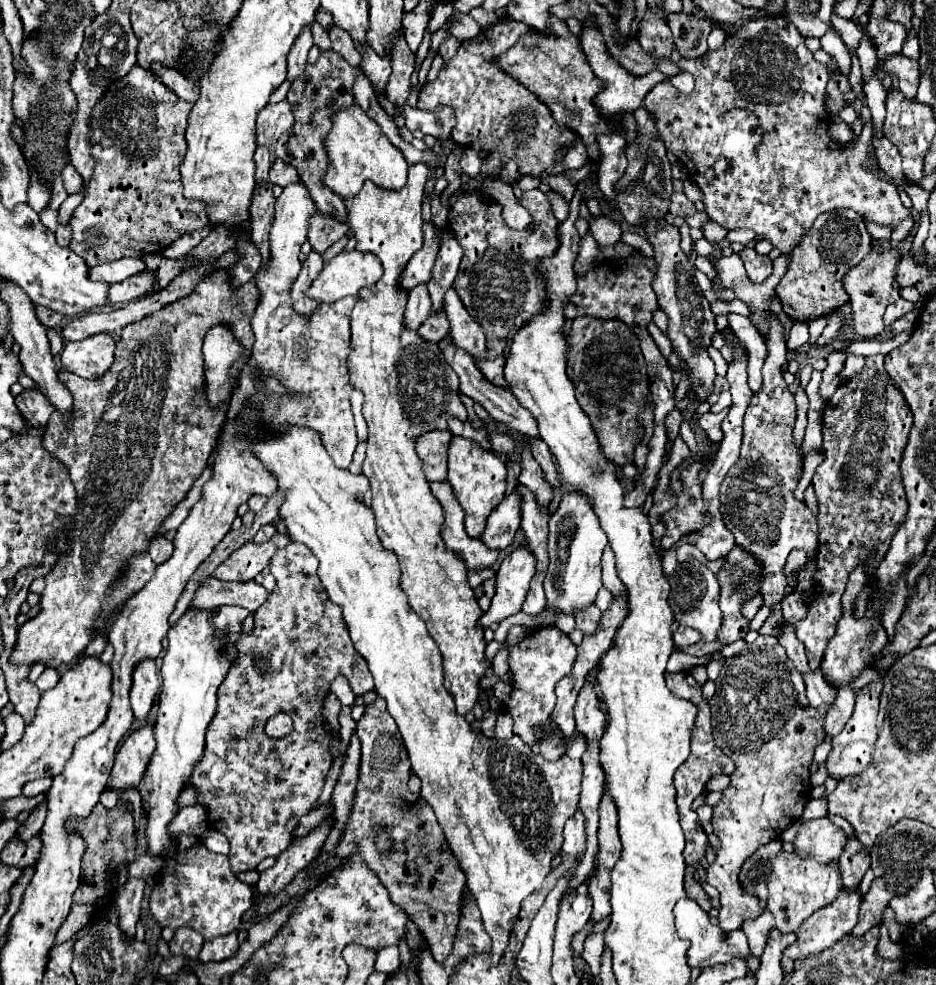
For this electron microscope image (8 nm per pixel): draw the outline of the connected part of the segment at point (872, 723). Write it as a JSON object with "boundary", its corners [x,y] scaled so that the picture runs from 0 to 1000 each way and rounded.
{"boundary":[[[939,687],[937,691],[928,693],[926,697],[922,697],[916,706],[916,714],[911,721],[911,728],[907,730],[907,734],[903,736],[903,740],[890,748],[888,756],[890,762],[884,769],[884,787],[890,791],[903,791],[905,787],[918,787],[918,783],[924,783],[931,777],[933,771],[933,760],[937,750],[937,720],[939,720],[939,704],[943,699],[943,687]]]}

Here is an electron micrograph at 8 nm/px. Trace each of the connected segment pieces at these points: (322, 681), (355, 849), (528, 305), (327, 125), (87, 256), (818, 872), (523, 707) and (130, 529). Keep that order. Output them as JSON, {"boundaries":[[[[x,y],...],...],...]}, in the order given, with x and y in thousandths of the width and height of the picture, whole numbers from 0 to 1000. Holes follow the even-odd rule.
{"boundaries":[[[[309,551],[292,563],[287,578],[296,588],[296,594],[285,612],[272,620],[272,639],[260,643],[253,653],[255,669],[238,691],[240,706],[232,706],[232,724],[221,740],[219,766],[208,777],[204,789],[204,797],[213,801],[210,813],[223,821],[223,838],[236,844],[247,856],[245,874],[251,888],[272,882],[283,870],[300,868],[313,856],[313,842],[317,842],[319,831],[332,825],[345,803],[356,771],[343,720],[354,691],[360,685],[369,685],[381,708],[399,699],[399,687],[390,669],[379,661],[375,649],[371,649],[371,637],[362,616],[349,608],[349,602],[341,592],[337,563],[322,551]],[[294,724],[313,728],[313,742],[304,748],[304,760],[290,760],[290,750],[281,744],[283,732]]],[[[403,708],[390,718],[388,728],[381,732],[381,746],[386,750],[388,766],[377,827],[360,860],[358,872],[347,878],[349,888],[375,866],[384,866],[392,874],[394,882],[399,882],[409,894],[409,898],[416,903],[418,915],[426,917],[426,921],[435,929],[439,929],[446,941],[452,945],[463,972],[473,978],[482,968],[484,953],[488,947],[488,937],[493,931],[490,915],[497,903],[497,888],[486,870],[471,866],[475,848],[460,819],[456,819],[450,807],[439,805],[435,801],[435,793],[439,789],[439,775],[435,769],[435,760],[431,758],[426,738],[422,730],[418,730],[409,708]],[[405,838],[413,840],[416,848],[424,856],[424,862],[416,870],[405,868],[401,862],[401,842]]],[[[576,192],[569,194],[561,194],[559,202],[554,204],[561,212],[565,212],[567,220],[569,220],[569,237],[561,237],[561,235],[550,235],[546,230],[542,230],[542,226],[535,222],[535,208],[516,200],[514,196],[493,196],[490,202],[486,204],[486,208],[480,214],[480,228],[486,237],[486,243],[490,245],[490,249],[495,251],[495,263],[493,263],[493,271],[490,271],[490,279],[486,281],[484,293],[490,297],[497,314],[501,316],[501,320],[516,332],[518,340],[520,340],[520,364],[516,369],[510,369],[512,375],[516,377],[516,381],[535,393],[542,393],[540,385],[537,385],[537,371],[540,364],[544,360],[544,352],[546,352],[546,344],[550,340],[550,336],[567,324],[567,320],[574,320],[576,316],[580,316],[580,285],[576,281],[574,275],[574,263],[576,261],[587,261],[593,253],[595,253],[595,228],[597,224],[591,218],[589,206],[584,204],[582,196]]],[[[354,50],[345,52],[341,62],[337,66],[328,66],[324,76],[313,82],[313,86],[307,94],[307,103],[313,109],[315,127],[311,129],[309,135],[300,137],[298,143],[294,145],[296,159],[300,159],[302,163],[317,170],[319,182],[330,192],[332,202],[339,208],[339,214],[345,214],[345,218],[354,218],[354,220],[371,218],[371,210],[369,210],[366,202],[362,198],[354,196],[354,192],[345,186],[345,178],[351,170],[351,157],[347,153],[347,141],[356,129],[354,117],[364,113],[364,111],[379,107],[379,98],[375,92],[375,88],[379,84],[379,76],[388,76],[388,72],[384,68],[375,68],[358,52],[354,52]]],[[[142,68],[131,80],[125,80],[125,84],[119,84],[119,88],[114,88],[114,96],[110,96],[110,101],[106,101],[106,105],[97,111],[97,155],[101,161],[101,172],[99,178],[93,186],[91,192],[91,202],[87,204],[87,208],[80,212],[78,220],[76,220],[76,232],[78,232],[78,243],[76,243],[76,253],[87,259],[97,271],[108,269],[108,267],[116,267],[123,263],[131,263],[131,261],[155,261],[159,257],[172,257],[174,253],[178,253],[185,245],[189,245],[193,239],[198,237],[206,237],[217,232],[223,222],[221,222],[221,208],[217,204],[206,204],[206,202],[198,202],[196,200],[196,186],[191,186],[191,165],[196,163],[198,151],[200,151],[200,143],[198,143],[198,131],[200,131],[200,121],[204,115],[204,105],[191,101],[166,74],[153,70],[153,68]]],[[[834,864],[826,874],[826,884],[822,888],[822,925],[826,927],[828,941],[839,947],[849,947],[858,935],[869,929],[873,923],[890,917],[894,909],[901,903],[896,880],[892,876],[888,878],[877,878],[869,872],[856,872],[849,866],[839,866]]],[[[593,635],[576,637],[565,643],[554,655],[544,659],[544,677],[550,687],[546,710],[540,714],[540,722],[548,726],[550,736],[548,744],[557,746],[557,750],[567,756],[567,760],[580,766],[587,773],[597,771],[612,750],[601,750],[597,740],[589,734],[589,722],[593,718],[593,695],[606,683],[610,683],[616,667],[616,655],[597,641]]],[[[232,273],[223,277],[204,299],[172,312],[166,320],[136,330],[129,338],[129,344],[125,346],[123,369],[110,383],[89,385],[74,377],[63,377],[65,389],[69,389],[78,399],[80,427],[78,434],[72,436],[63,419],[57,419],[50,429],[46,450],[48,456],[72,474],[84,503],[84,519],[76,539],[78,559],[67,563],[67,568],[63,568],[63,572],[57,576],[54,584],[48,586],[48,600],[42,610],[42,622],[20,637],[12,673],[37,675],[46,671],[48,677],[63,679],[67,675],[76,675],[97,653],[110,610],[114,608],[114,602],[121,600],[123,590],[131,584],[131,576],[136,574],[138,565],[157,561],[157,555],[170,543],[172,531],[185,521],[189,511],[198,507],[208,486],[221,474],[221,466],[230,454],[232,442],[240,431],[243,411],[225,415],[219,405],[215,362],[217,342],[228,330],[243,328],[260,348],[260,360],[266,360],[264,356],[270,352],[268,318],[272,318],[275,310],[277,293],[272,291],[272,283],[251,291],[247,287],[245,273]]]]}

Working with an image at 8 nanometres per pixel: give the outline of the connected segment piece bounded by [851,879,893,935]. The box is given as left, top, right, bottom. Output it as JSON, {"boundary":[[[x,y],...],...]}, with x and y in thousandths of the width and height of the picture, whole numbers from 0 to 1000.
{"boundary":[[[935,892],[931,896],[928,907],[922,911],[920,915],[920,925],[918,925],[918,937],[913,939],[913,943],[909,945],[909,949],[924,949],[931,941],[941,937],[941,925],[948,921],[948,917],[952,915],[954,907],[950,907],[946,903],[946,894],[943,892]]]}

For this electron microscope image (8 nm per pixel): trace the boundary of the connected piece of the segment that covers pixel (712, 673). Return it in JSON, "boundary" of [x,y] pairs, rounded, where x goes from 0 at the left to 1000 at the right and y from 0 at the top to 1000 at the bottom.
{"boundary":[[[761,664],[759,667],[757,667],[757,671],[756,671],[756,674],[755,674],[755,686],[756,686],[756,690],[764,690],[767,685],[768,685],[768,682],[770,680],[769,677],[771,677],[771,674],[768,674],[768,670],[769,671],[775,671],[775,669],[768,665],[768,664]]]}

